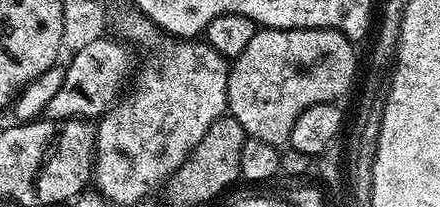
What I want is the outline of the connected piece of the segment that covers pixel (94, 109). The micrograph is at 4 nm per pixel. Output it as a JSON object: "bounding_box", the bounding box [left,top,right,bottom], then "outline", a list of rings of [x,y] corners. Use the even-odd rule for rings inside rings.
{"bounding_box":[43,37,125,120],"outline":[[[100,37],[91,41],[74,54],[66,67],[63,85],[56,90],[55,97],[47,102],[43,115],[46,119],[88,119],[96,120],[106,114],[117,102],[121,78],[125,75],[125,51],[116,38]]]}

